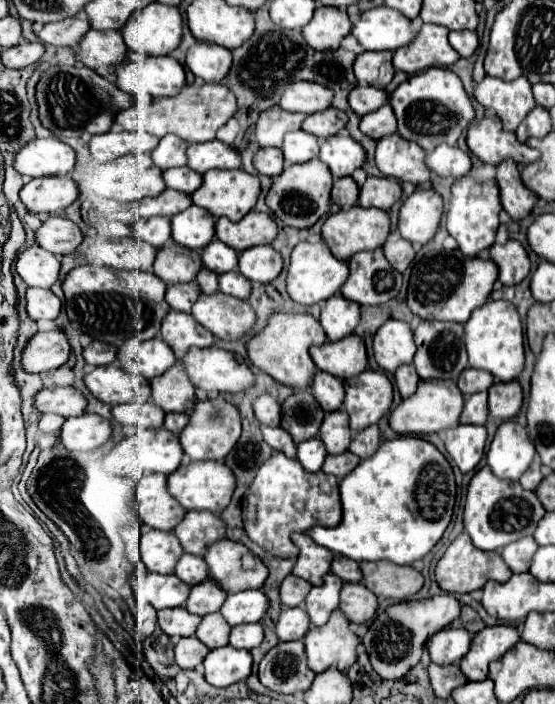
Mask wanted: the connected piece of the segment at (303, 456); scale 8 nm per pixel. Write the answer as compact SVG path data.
M319 436L297 444L297 460L303 464L307 472L319 472L325 458L327 458L327 450Z

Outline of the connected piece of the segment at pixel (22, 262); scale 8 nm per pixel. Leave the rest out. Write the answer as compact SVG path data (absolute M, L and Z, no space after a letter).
M41 246L25 248L17 258L17 272L27 286L51 288L59 278L59 260Z

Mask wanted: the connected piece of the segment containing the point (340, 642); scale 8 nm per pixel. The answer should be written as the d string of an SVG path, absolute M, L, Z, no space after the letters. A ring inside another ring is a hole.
M335 610L331 614L331 618L329 618L327 624L323 624L319 628L317 626L311 626L309 632L307 632L307 636L303 638L303 642L305 642L305 650L307 650L307 664L317 674L319 672L325 672L329 666L335 666L341 672L347 672L355 664L355 660L357 660L355 648L359 644L359 638L355 636L355 632L351 632L349 620L343 616L341 610Z

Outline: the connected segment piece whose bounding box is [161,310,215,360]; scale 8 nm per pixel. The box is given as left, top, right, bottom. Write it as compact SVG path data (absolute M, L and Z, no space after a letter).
M169 310L161 326L161 336L173 348L177 360L181 360L193 346L205 348L215 342L215 336L205 326L201 326L191 314L179 310Z

